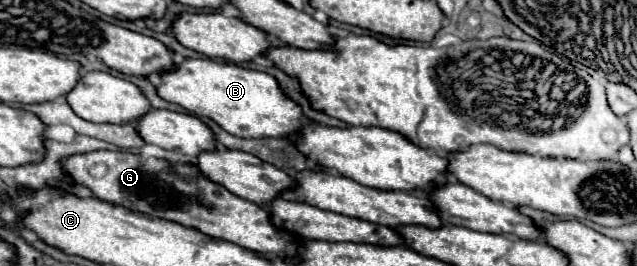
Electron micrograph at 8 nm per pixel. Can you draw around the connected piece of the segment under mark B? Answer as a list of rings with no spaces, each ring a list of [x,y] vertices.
[[[185,59],[181,63],[177,63],[175,69],[161,73],[159,79],[161,79],[161,83],[155,85],[155,89],[161,99],[165,99],[169,103],[177,103],[185,111],[189,111],[197,117],[213,119],[219,127],[223,127],[225,131],[229,131],[231,135],[237,135],[237,137],[289,137],[305,121],[305,117],[301,115],[301,109],[291,99],[287,99],[281,93],[277,81],[263,71],[245,69],[235,63],[219,63],[213,59]]]

